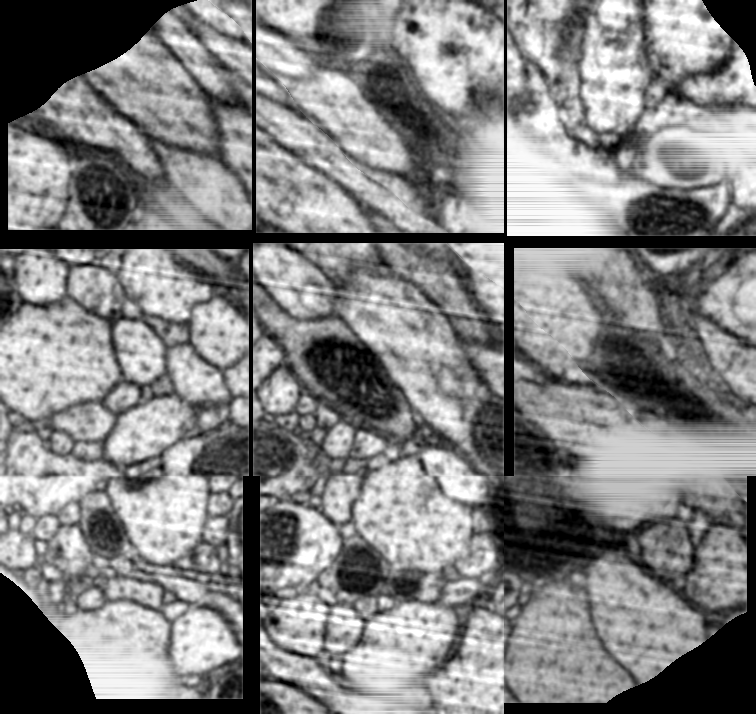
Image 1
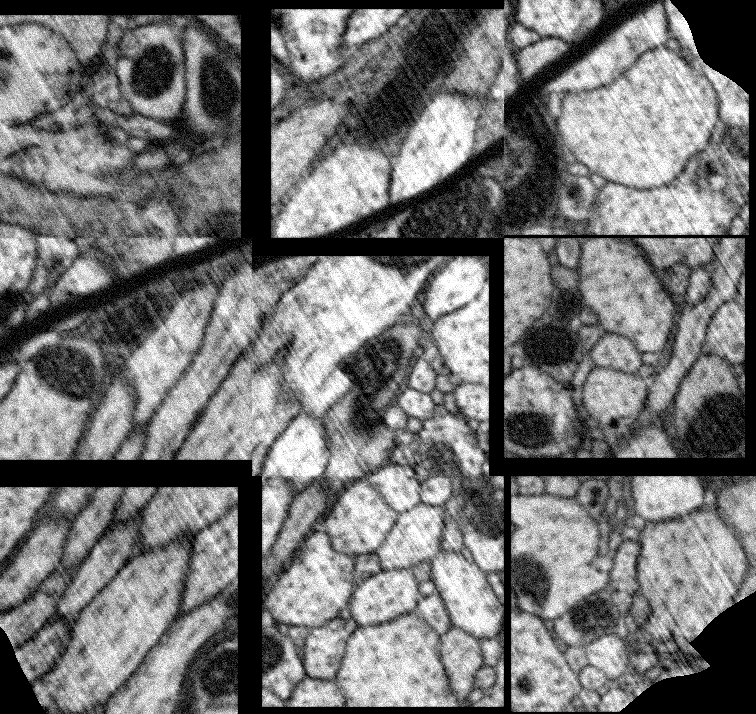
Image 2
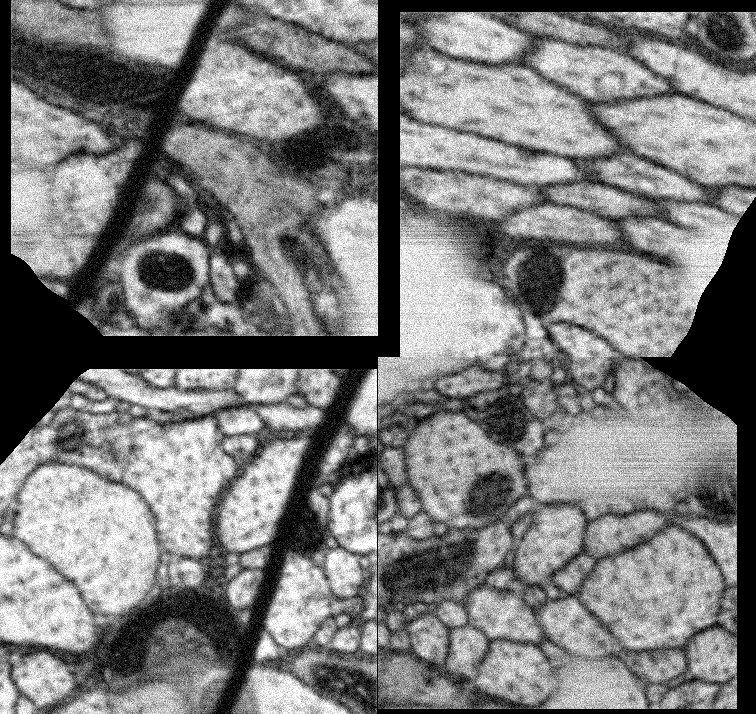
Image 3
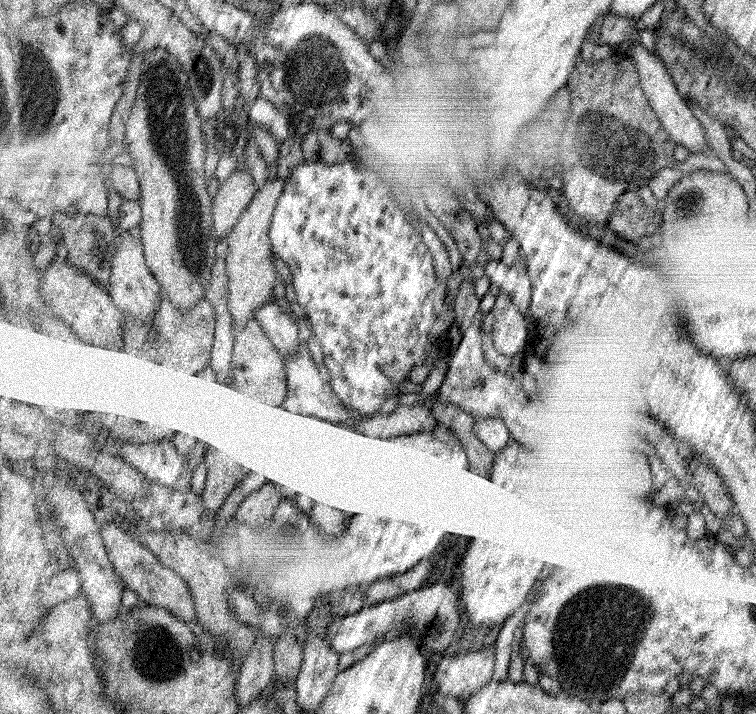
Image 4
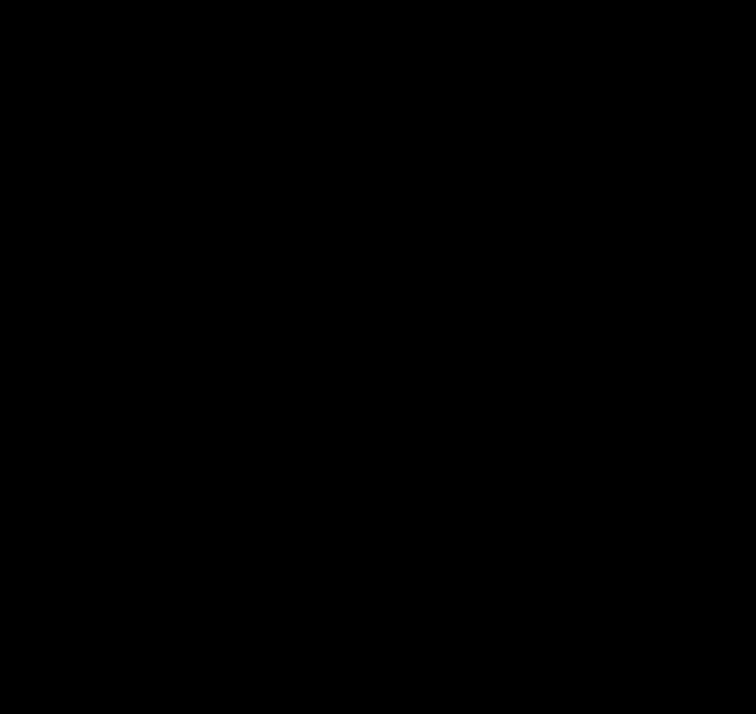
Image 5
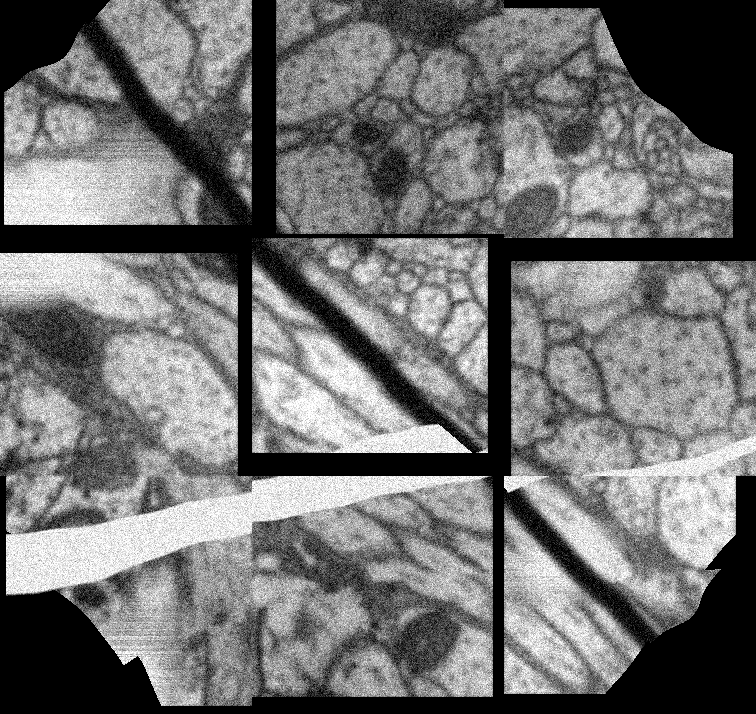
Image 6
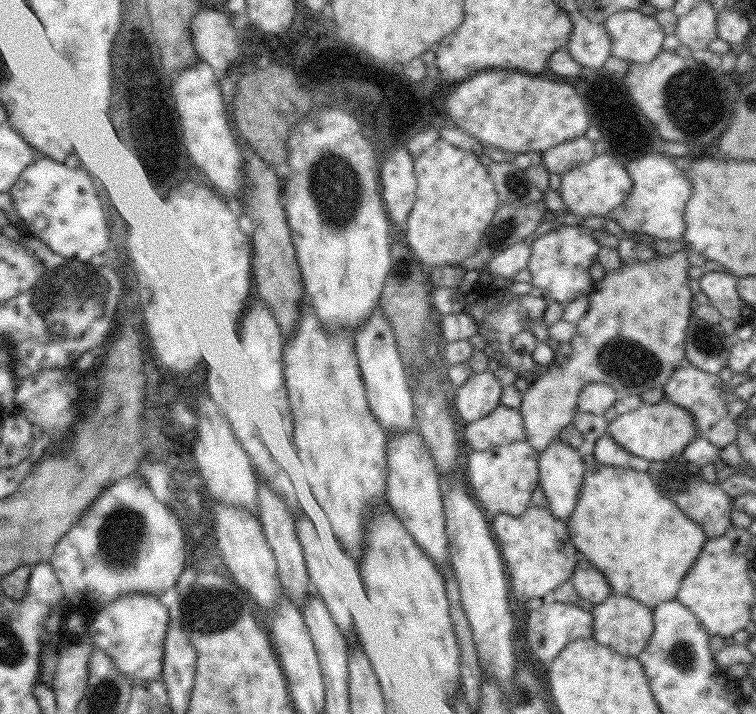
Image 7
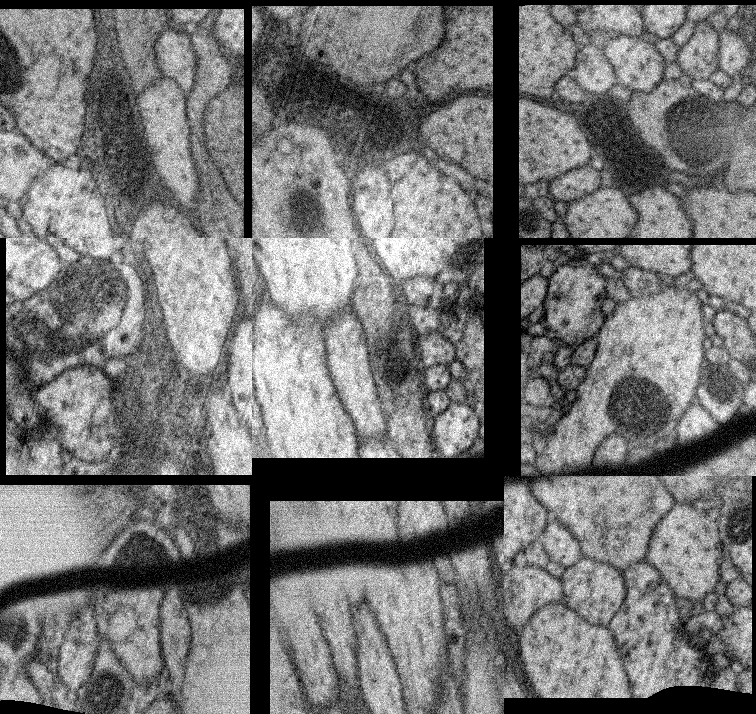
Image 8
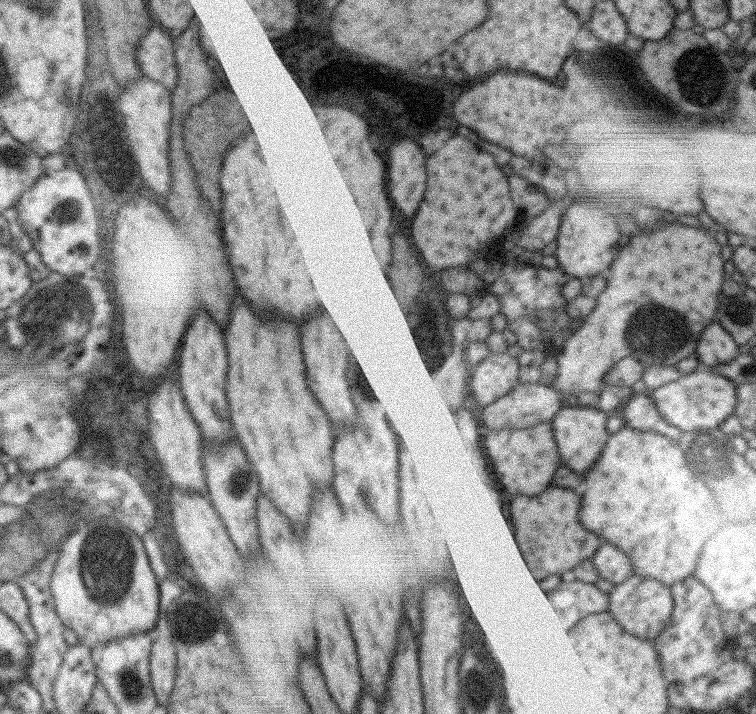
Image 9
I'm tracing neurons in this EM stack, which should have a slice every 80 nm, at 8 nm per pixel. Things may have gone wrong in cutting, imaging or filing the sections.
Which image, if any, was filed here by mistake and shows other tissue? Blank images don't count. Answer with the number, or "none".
4

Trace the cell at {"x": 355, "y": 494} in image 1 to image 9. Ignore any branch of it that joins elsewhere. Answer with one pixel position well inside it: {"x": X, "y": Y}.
{"x": 544, "y": 229}

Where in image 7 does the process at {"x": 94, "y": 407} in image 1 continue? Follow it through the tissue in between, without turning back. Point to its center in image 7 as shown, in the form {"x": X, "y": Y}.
{"x": 705, "y": 502}

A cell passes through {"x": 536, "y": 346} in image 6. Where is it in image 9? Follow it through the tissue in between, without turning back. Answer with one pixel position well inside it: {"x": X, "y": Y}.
{"x": 666, "y": 286}

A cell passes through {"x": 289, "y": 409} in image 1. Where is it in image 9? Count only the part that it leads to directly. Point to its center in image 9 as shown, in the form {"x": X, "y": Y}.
{"x": 497, "y": 376}

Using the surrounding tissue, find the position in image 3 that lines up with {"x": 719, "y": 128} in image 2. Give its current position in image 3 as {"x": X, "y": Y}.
{"x": 65, "y": 460}

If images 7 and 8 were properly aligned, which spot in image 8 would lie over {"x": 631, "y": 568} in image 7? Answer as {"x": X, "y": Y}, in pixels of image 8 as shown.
{"x": 602, "y": 527}

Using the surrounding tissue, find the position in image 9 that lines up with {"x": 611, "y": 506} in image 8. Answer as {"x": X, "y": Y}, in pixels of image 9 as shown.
{"x": 667, "y": 526}

